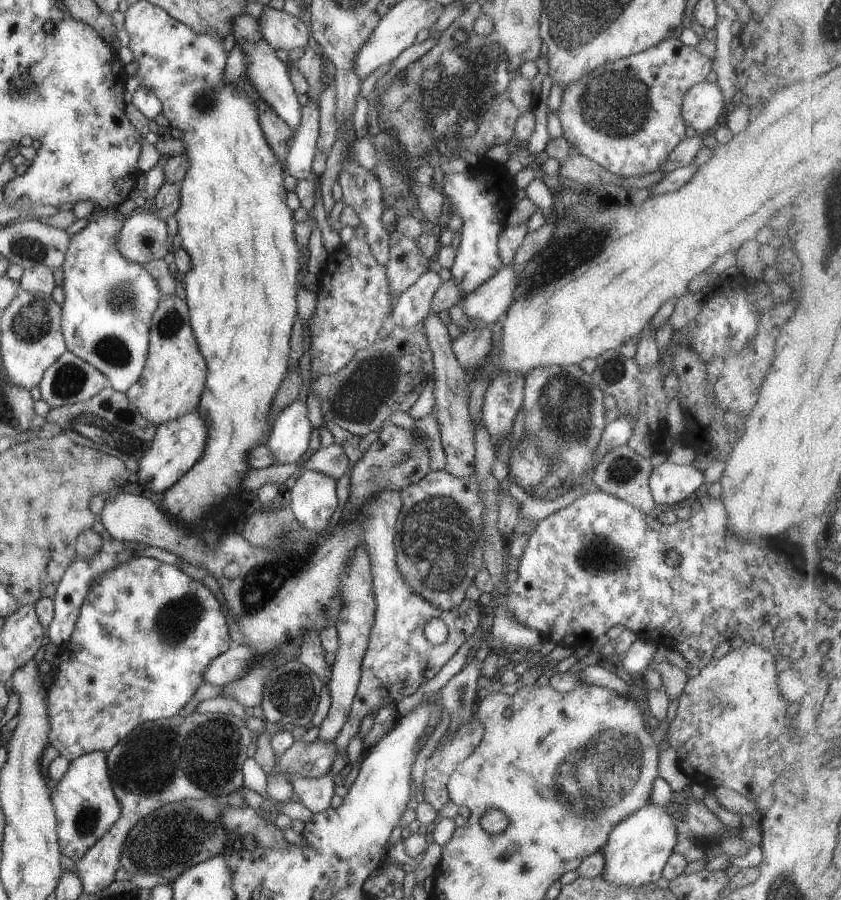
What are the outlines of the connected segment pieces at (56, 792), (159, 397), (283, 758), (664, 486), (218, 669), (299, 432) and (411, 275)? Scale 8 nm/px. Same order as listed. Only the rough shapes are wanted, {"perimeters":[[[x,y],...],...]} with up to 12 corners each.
{"perimeters":[[[106,752],[70,761],[50,799],[74,862],[118,819]],[[160,294],[124,393],[158,427],[196,408],[206,364],[186,301]],[[319,739],[293,741],[274,755],[272,770],[319,778],[333,764],[336,746]],[[691,465],[653,467],[648,487],[656,506],[687,498],[704,483]],[[230,644],[206,666],[204,683],[240,679],[253,658],[249,645]],[[297,398],[265,440],[274,464],[303,458],[311,423]],[[388,234],[384,267],[395,302],[427,270],[416,241]]]}

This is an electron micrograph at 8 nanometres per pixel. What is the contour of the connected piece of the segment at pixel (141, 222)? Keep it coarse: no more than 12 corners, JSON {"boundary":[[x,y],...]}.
{"boundary":[[155,212],[124,218],[120,255],[145,264],[167,254],[167,226]]}

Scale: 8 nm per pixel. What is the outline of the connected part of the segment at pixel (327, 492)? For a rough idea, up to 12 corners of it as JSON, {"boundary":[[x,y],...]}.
{"boundary":[[303,471],[288,508],[321,533],[337,508],[335,479]]}

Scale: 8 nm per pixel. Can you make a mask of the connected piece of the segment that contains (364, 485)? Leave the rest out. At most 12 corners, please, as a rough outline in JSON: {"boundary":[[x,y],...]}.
{"boundary":[[386,424],[349,472],[341,518],[429,472],[426,440]]}

